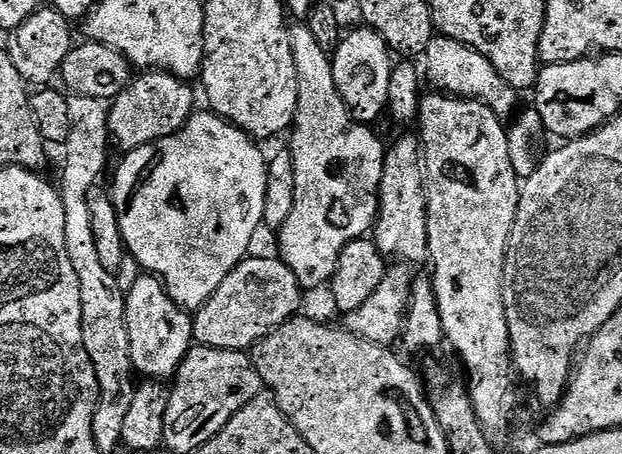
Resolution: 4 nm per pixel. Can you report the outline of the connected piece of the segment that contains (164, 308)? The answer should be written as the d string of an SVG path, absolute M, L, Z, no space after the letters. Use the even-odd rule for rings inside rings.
M141 275L136 279L135 287L126 293L126 326L128 327L130 358L134 364L133 372L143 373L141 376L146 379L173 378L178 372L180 363L195 344L194 317L170 298L170 292L166 290L165 285L153 275Z

